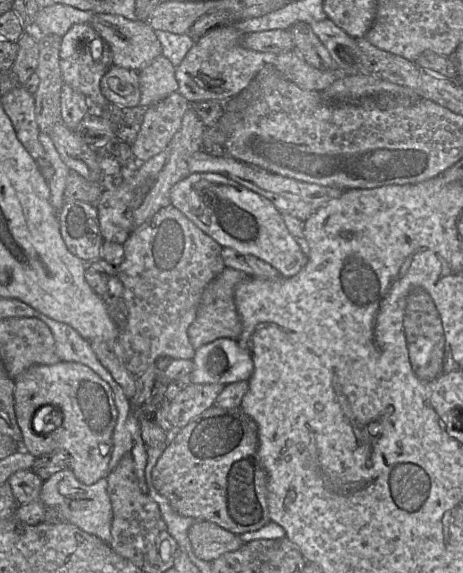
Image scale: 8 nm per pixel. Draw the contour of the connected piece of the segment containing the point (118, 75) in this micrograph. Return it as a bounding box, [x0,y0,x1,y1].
[100,65,140,107]

